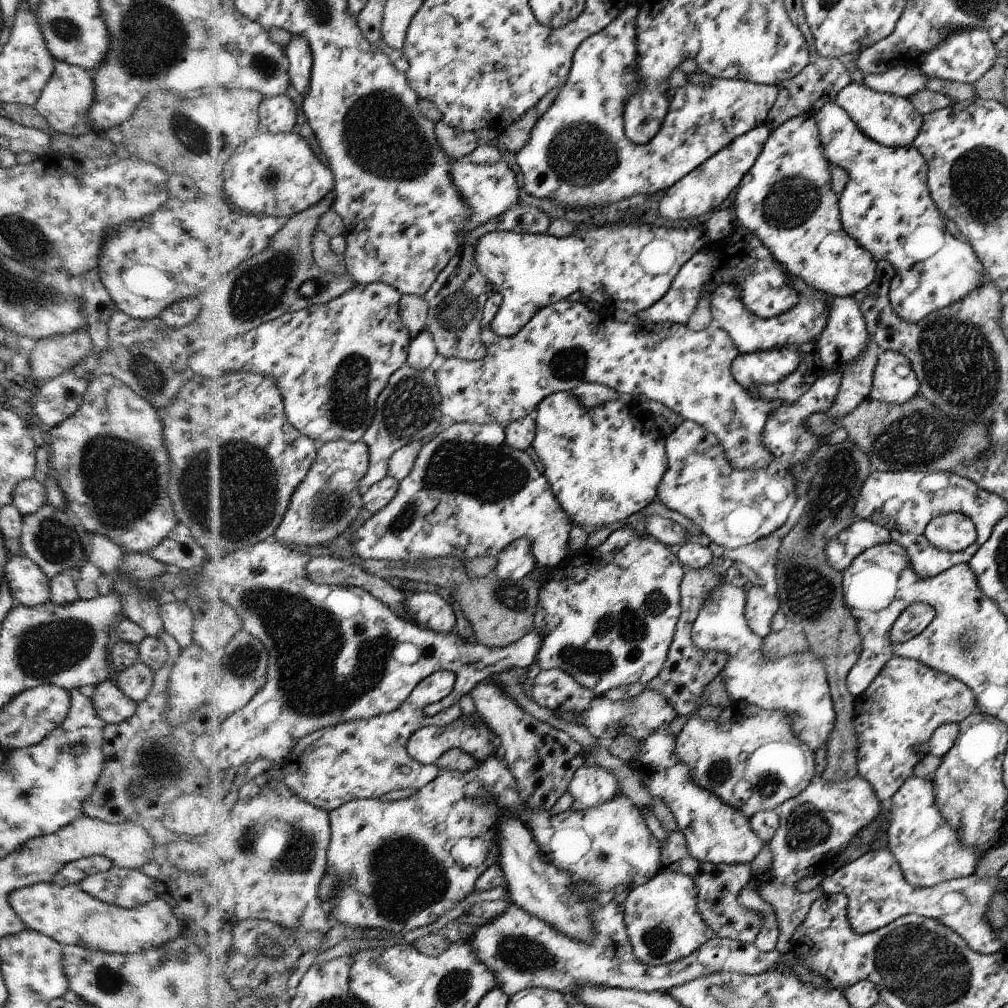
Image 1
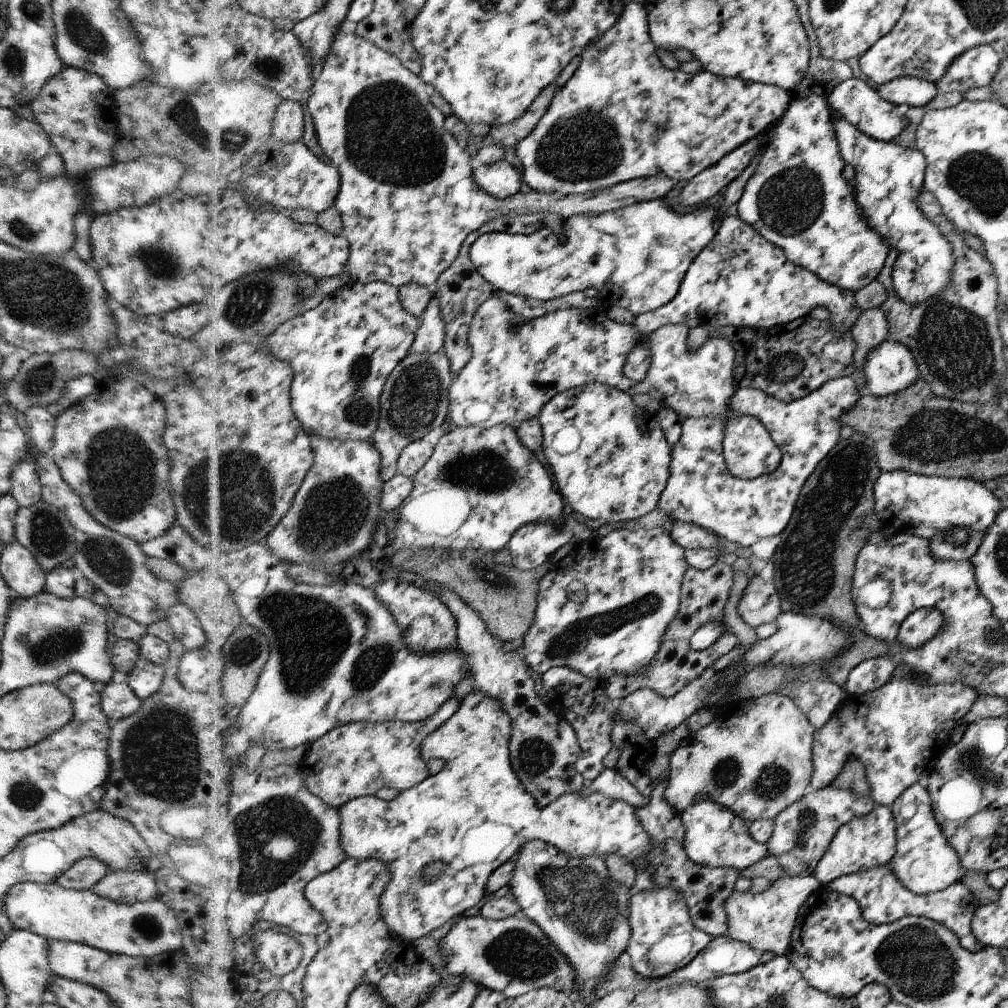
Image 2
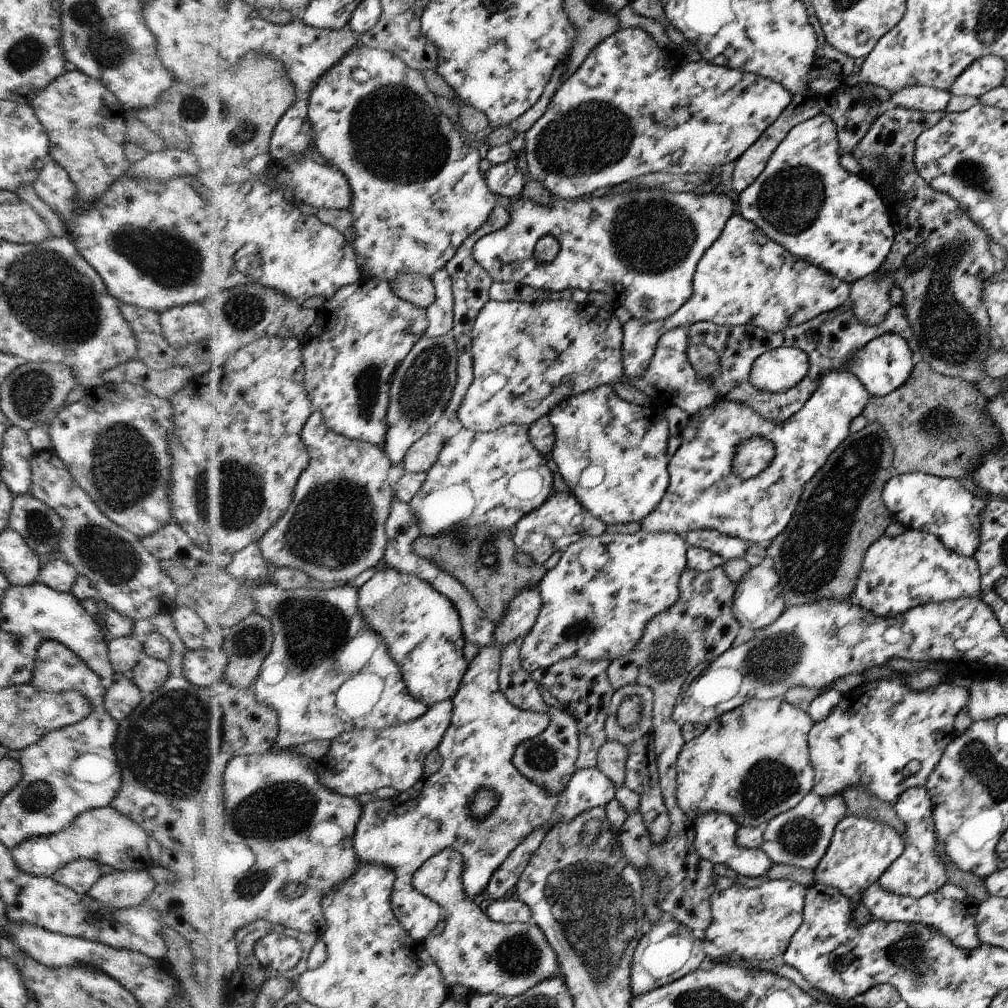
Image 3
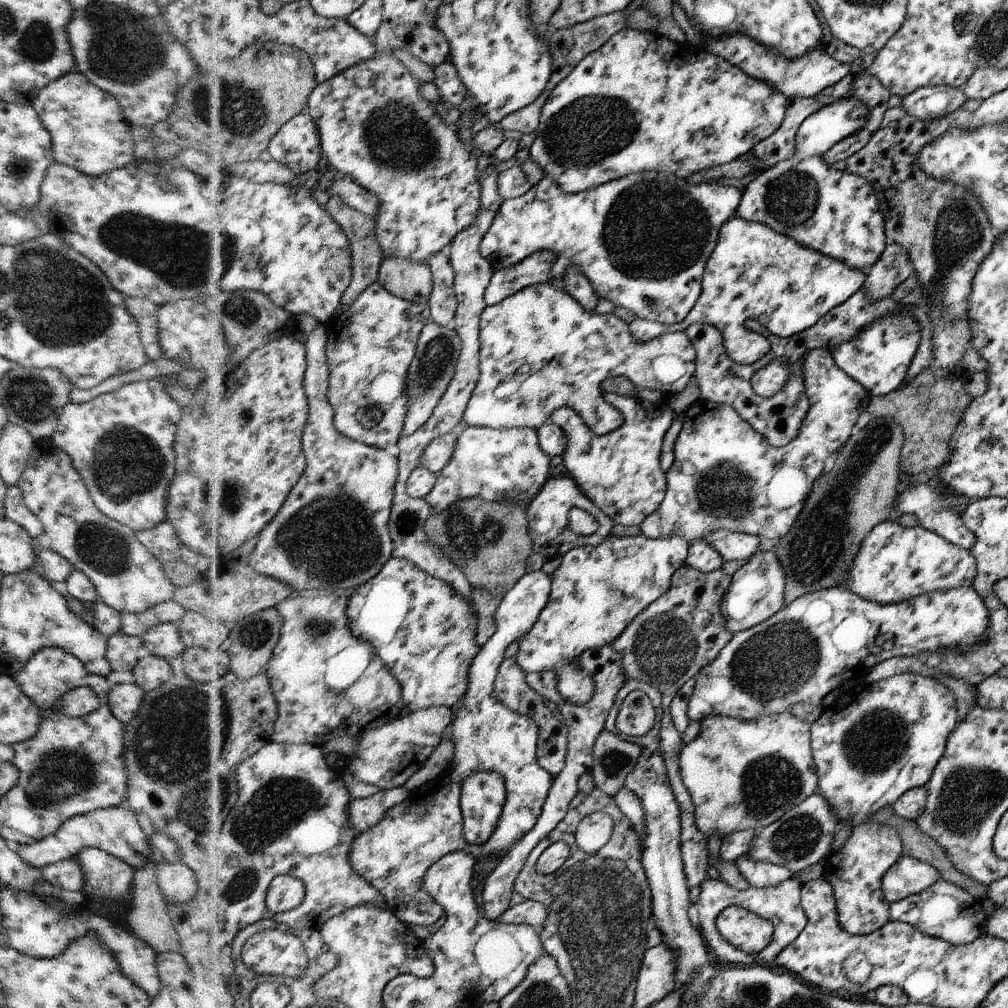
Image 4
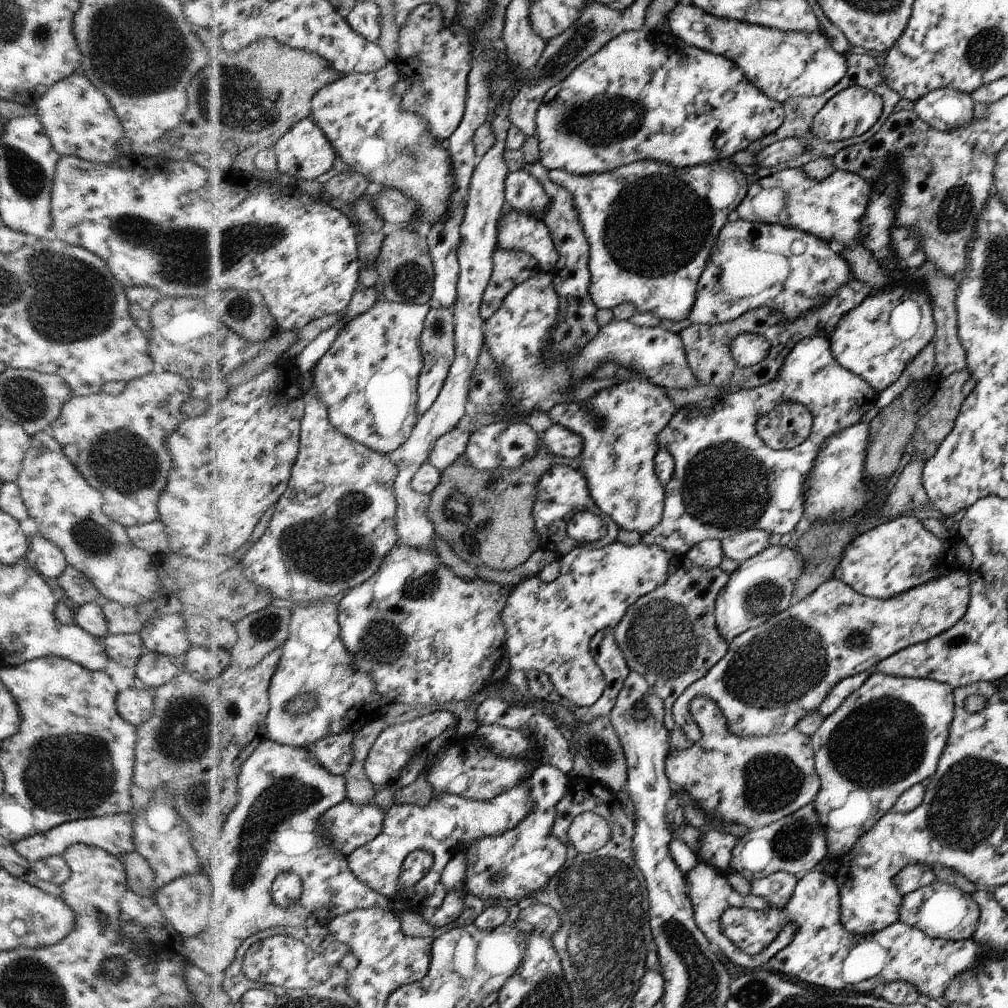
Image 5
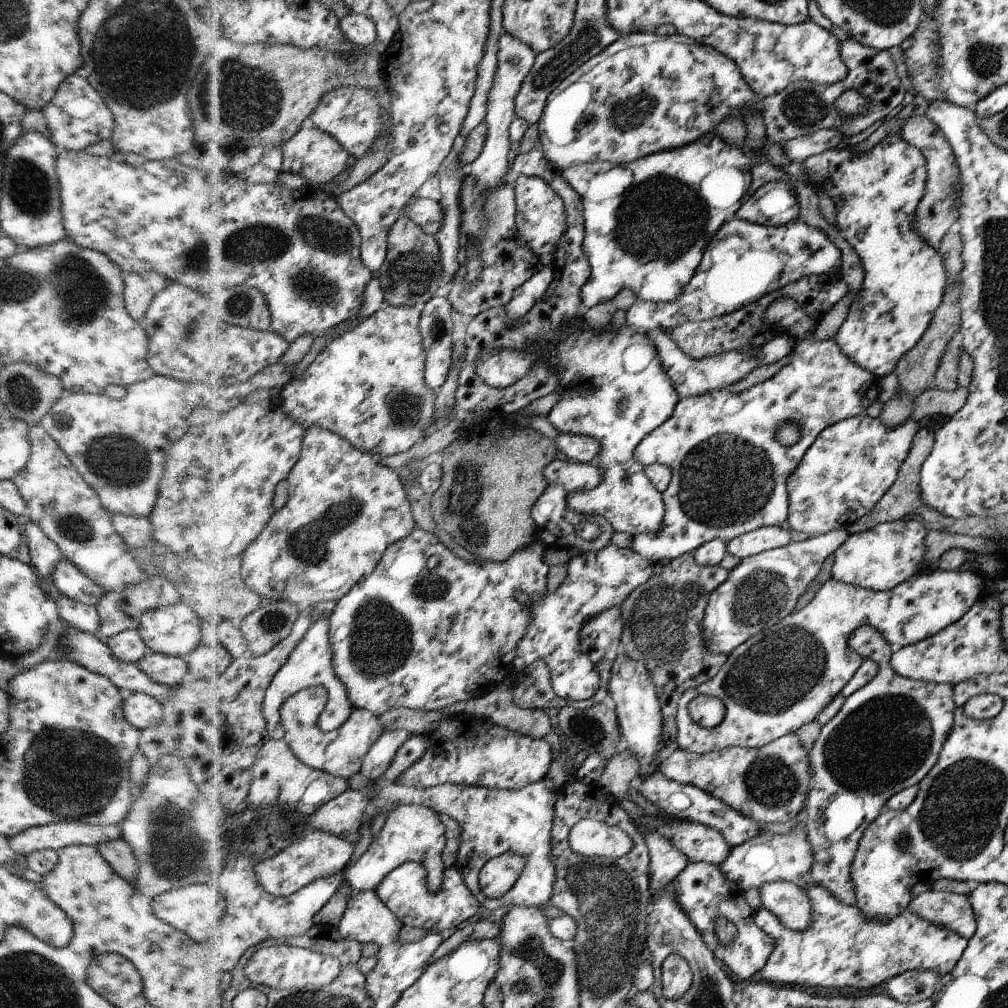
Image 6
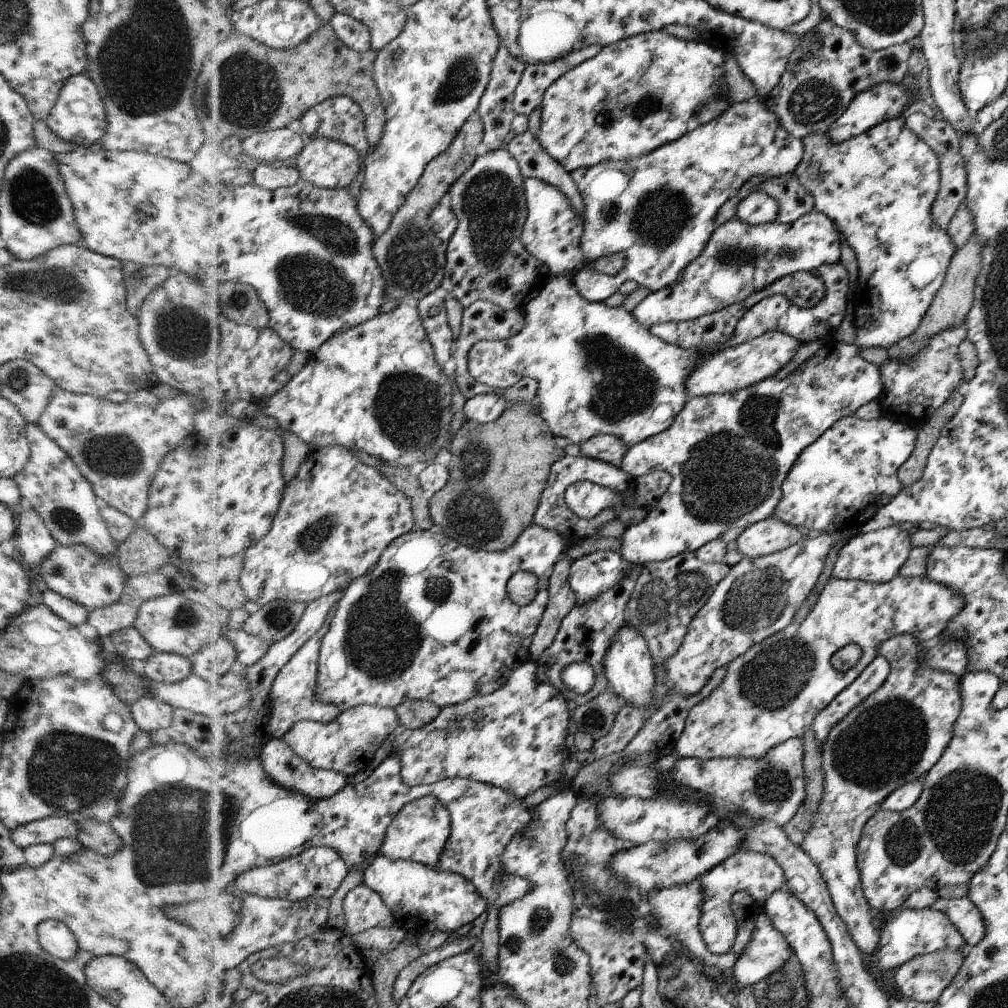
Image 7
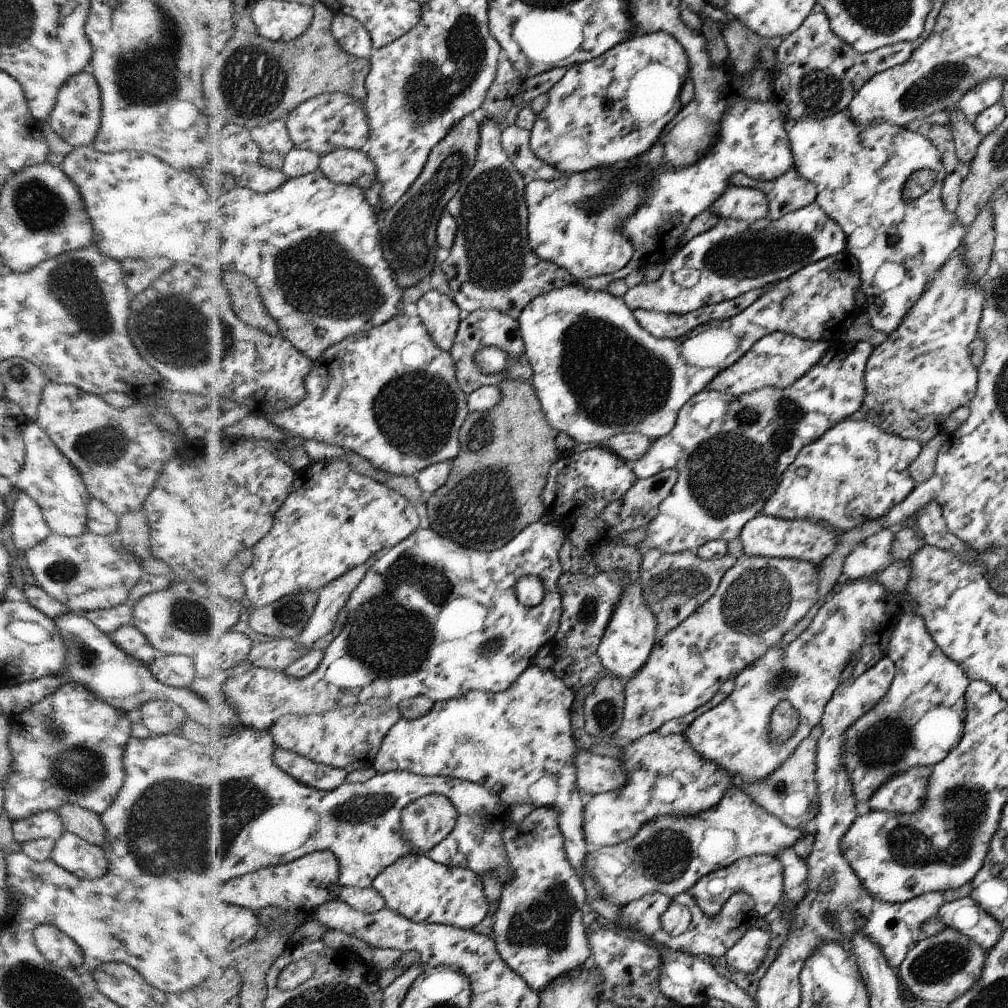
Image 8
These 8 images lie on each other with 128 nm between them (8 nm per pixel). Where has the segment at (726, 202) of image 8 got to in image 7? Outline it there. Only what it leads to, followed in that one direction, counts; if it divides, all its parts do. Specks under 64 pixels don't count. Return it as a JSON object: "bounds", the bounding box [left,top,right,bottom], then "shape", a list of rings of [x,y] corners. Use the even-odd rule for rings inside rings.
{"bounds":[735,191,780,225],"shape":[[[753,191],[737,205],[735,217],[744,224],[761,225],[776,221],[780,206],[764,191]]]}

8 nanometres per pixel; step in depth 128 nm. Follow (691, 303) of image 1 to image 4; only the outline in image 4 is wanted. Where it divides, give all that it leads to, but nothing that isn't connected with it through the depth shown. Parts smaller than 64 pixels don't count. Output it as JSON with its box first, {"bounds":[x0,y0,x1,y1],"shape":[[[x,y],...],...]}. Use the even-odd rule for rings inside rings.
{"bounds":[630,216,867,342],"shape":[[[735,216],[725,222],[724,228],[721,229],[717,246],[705,268],[701,296],[689,316],[673,325],[636,317],[630,323],[631,331],[637,341],[644,342],[661,334],[684,332],[694,323],[714,325],[724,332],[726,328],[736,328],[753,318],[758,319],[773,335],[789,337],[814,326],[830,309],[852,297],[865,284],[867,276],[867,271],[853,269],[840,259],[801,245],[790,235],[779,233],[764,223]]]}

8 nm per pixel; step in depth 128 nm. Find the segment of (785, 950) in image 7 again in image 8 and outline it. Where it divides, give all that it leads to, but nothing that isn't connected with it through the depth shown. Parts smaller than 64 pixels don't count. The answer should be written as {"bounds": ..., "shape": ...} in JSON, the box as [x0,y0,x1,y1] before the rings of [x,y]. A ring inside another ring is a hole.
{"bounds":[725,917,770,973],"shape":[[[758,917],[750,930],[725,954],[728,964],[746,973],[754,972],[764,960],[770,942],[769,923]]]}

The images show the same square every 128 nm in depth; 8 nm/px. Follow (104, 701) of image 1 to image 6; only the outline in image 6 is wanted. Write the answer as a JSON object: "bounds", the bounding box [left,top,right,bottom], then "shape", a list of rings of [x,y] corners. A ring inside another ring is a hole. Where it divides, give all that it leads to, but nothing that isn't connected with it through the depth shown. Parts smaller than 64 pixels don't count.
{"bounds":[123,693,163,731],"shape":[[[134,693],[124,700],[123,715],[134,728],[143,731],[162,722],[163,704],[149,694]]]}

